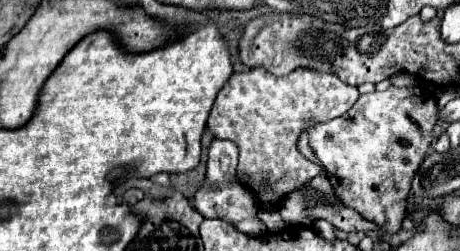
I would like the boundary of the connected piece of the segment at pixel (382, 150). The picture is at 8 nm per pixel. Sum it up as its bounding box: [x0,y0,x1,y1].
[307,86,439,234]

